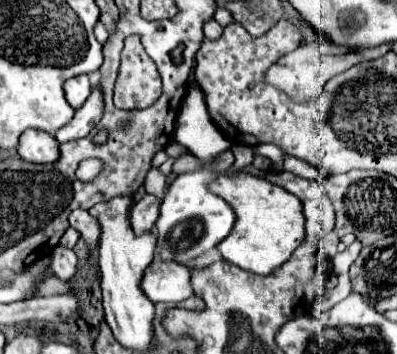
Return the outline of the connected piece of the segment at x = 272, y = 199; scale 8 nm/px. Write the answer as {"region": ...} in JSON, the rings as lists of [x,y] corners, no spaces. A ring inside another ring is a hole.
{"region":[[[238,173],[234,177],[222,175],[210,185],[210,189],[218,197],[226,199],[236,213],[234,229],[224,241],[218,243],[218,251],[228,263],[256,275],[270,275],[292,257],[298,245],[302,245],[306,237],[306,217],[296,195],[248,173]]]}

